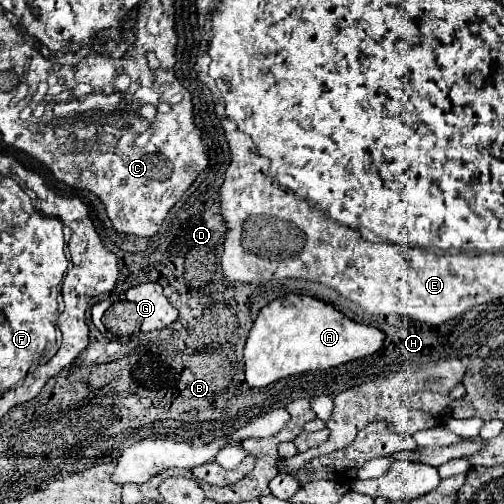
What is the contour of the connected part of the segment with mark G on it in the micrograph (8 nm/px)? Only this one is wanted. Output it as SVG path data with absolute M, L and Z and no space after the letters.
M143 283L125 293L121 301L115 301L103 315L103 325L117 337L131 337L133 333L147 333L153 329L163 329L177 319L177 311L171 307L169 299L163 295L163 287L157 283Z

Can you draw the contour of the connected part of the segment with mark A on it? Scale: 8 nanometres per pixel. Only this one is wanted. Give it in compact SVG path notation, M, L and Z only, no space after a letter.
M287 295L265 305L245 343L245 377L249 387L265 387L277 379L329 369L341 363L373 355L381 349L385 333L355 323L335 307L309 295Z

